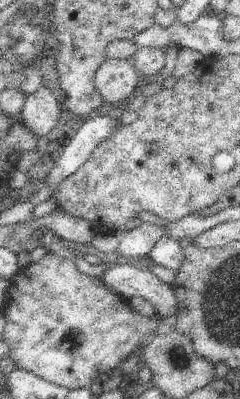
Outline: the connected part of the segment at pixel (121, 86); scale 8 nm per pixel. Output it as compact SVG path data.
M105 59L97 69L95 86L104 100L104 108L115 106L115 103L128 102L138 93L137 84L141 79L131 61Z

